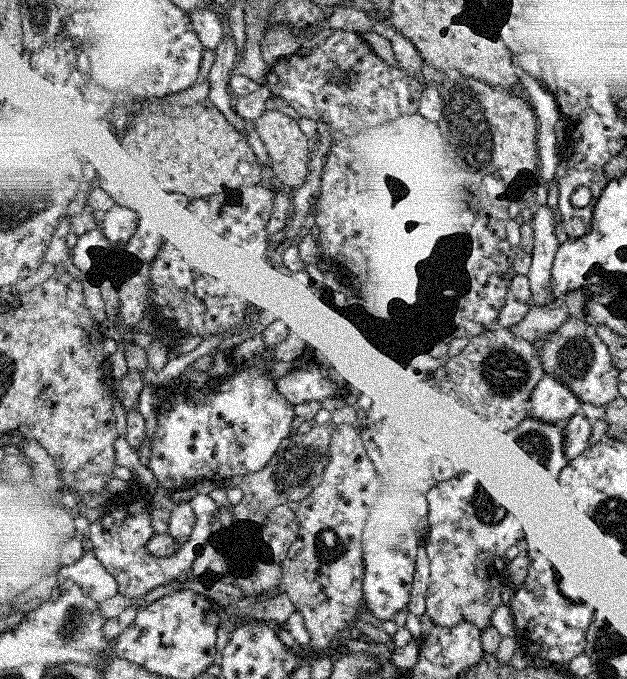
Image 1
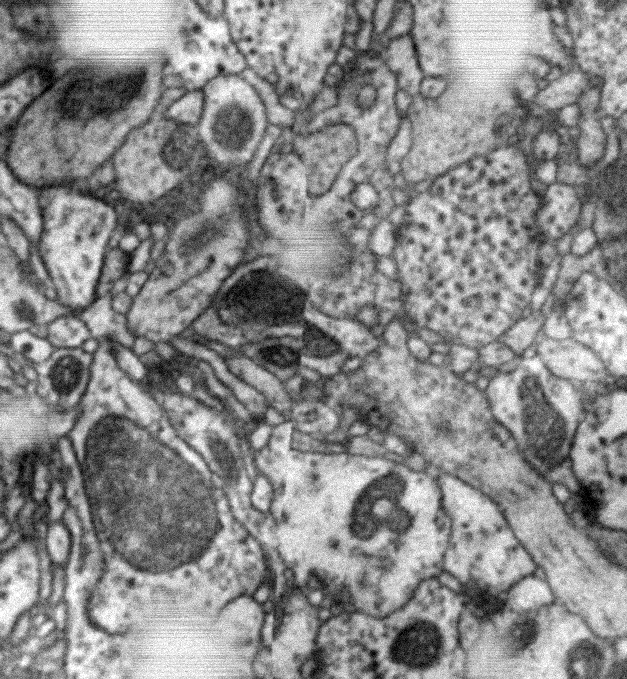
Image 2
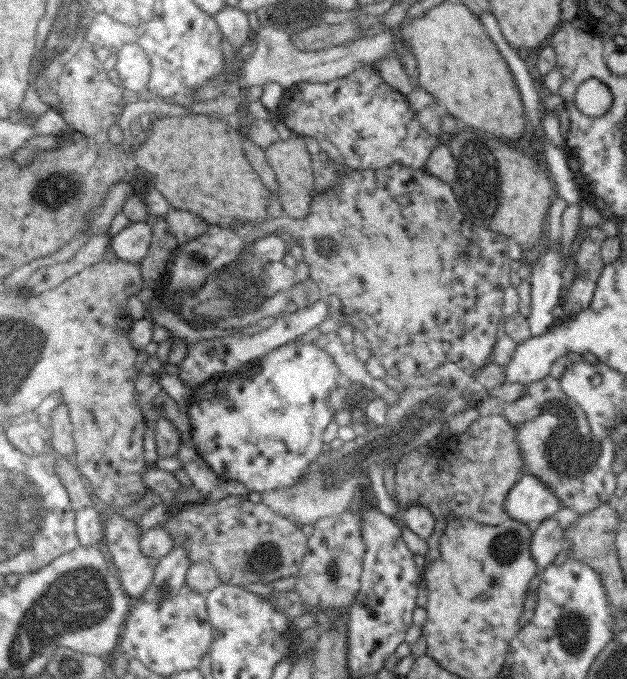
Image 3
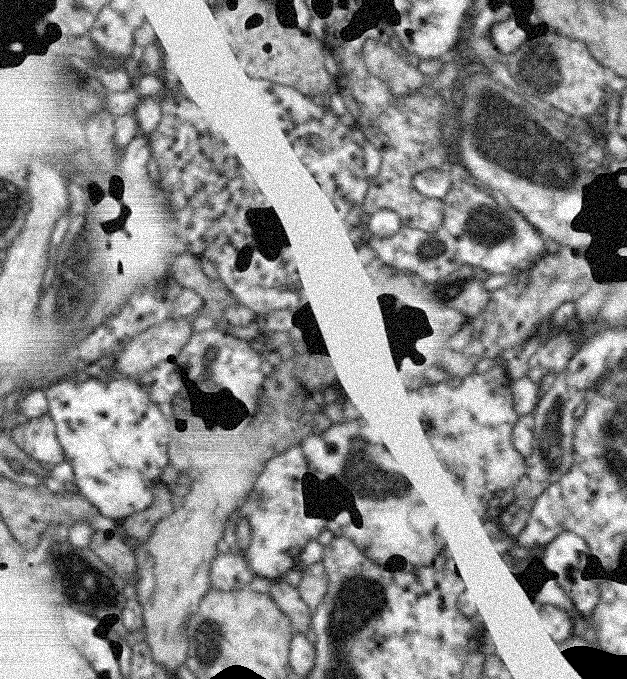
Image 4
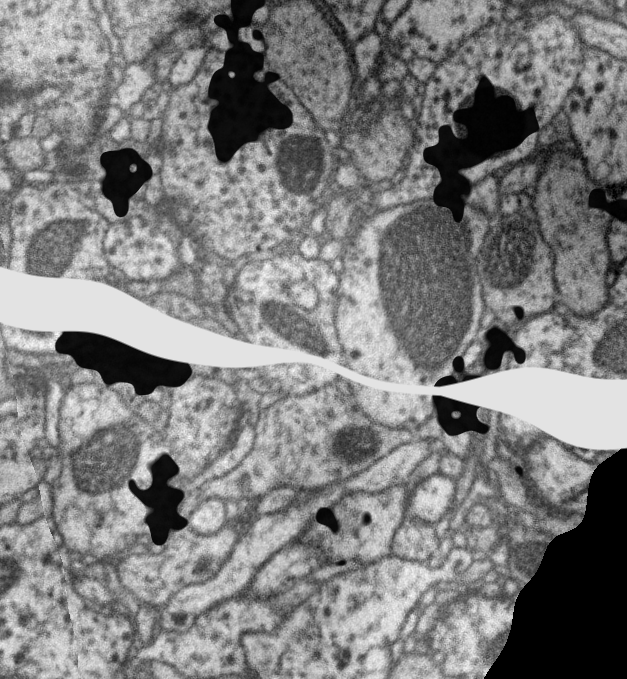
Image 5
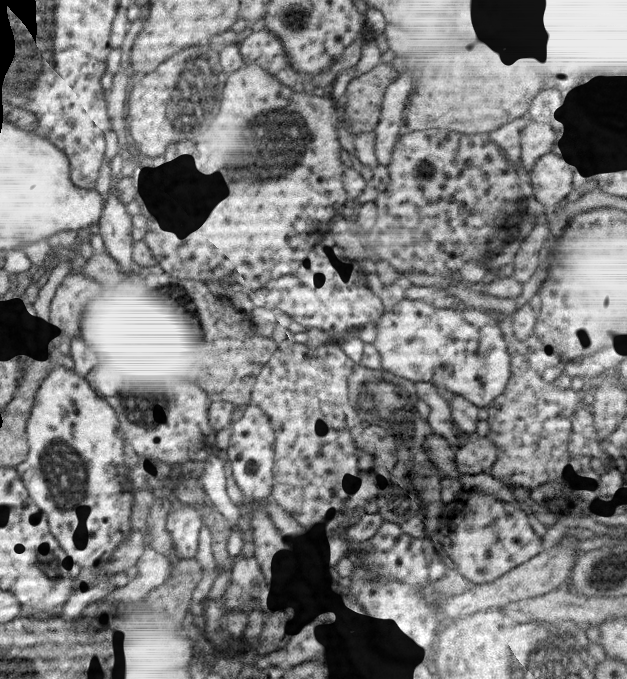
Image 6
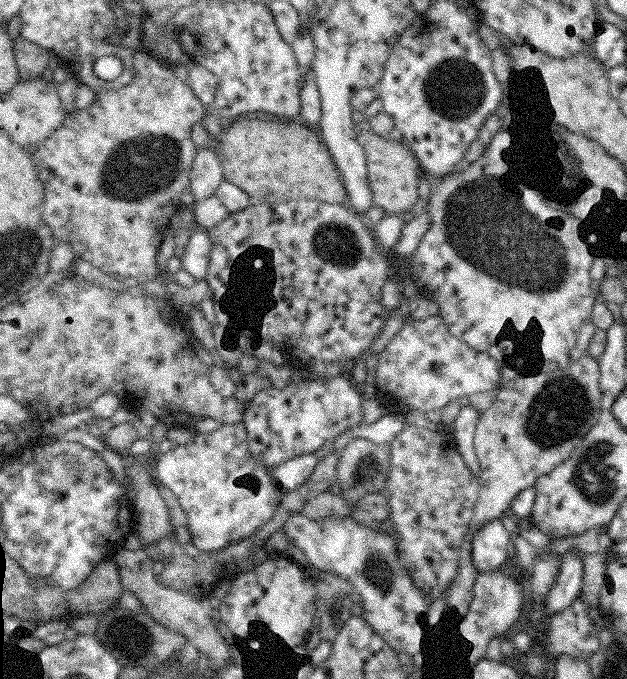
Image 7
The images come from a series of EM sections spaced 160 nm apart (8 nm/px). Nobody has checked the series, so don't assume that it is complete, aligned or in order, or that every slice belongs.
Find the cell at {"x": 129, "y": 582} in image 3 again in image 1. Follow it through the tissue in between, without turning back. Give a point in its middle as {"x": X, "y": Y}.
{"x": 121, "y": 539}

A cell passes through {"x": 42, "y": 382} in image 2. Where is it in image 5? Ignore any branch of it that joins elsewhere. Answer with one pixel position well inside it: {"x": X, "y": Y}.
{"x": 419, "y": 541}

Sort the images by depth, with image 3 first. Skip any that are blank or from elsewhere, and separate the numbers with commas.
3, 1, 6, 7, 5, 4, 2

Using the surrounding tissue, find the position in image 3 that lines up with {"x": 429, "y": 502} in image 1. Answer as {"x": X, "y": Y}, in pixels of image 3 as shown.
{"x": 437, "y": 538}

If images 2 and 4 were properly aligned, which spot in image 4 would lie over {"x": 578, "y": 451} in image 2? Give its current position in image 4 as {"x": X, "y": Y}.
{"x": 164, "y": 433}

